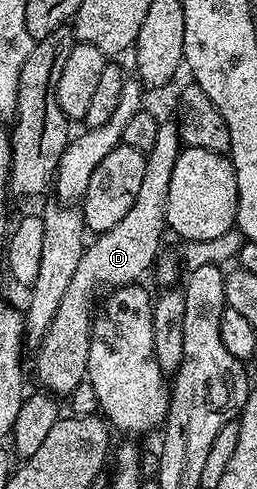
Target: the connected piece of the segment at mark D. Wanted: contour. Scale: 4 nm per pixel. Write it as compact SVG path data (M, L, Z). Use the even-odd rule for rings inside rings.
M161 123L158 142L154 142L146 154L146 174L142 174L142 187L138 189L138 198L134 198L134 206L130 206L122 222L99 233L93 239L96 241L85 247L82 262L78 262L78 270L74 270L74 278L70 278L70 286L66 294L62 294L62 302L58 302L58 310L48 331L38 342L36 376L40 379L41 389L57 397L68 398L79 384L85 383L94 323L92 311L96 308L96 300L103 301L113 290L137 283L141 279L139 276L157 263L161 255L160 239L168 228L166 202L170 198L170 180L181 151L179 127L175 123Z

